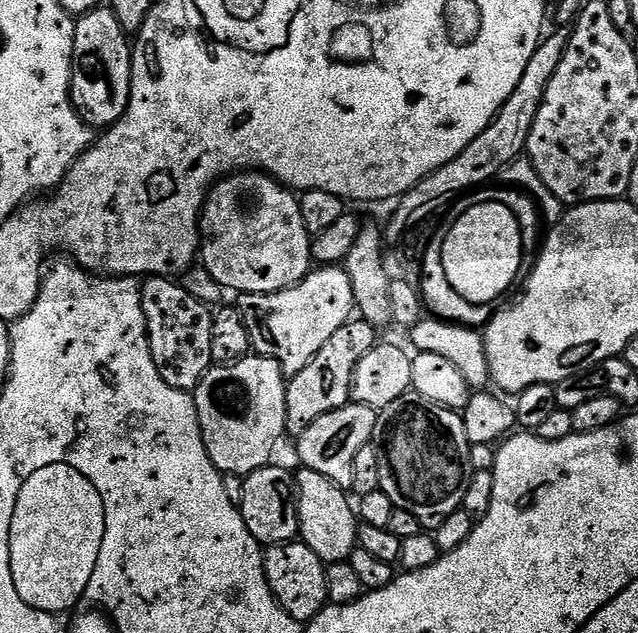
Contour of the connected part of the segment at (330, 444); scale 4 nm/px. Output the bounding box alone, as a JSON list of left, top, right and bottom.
[296,403,377,490]

